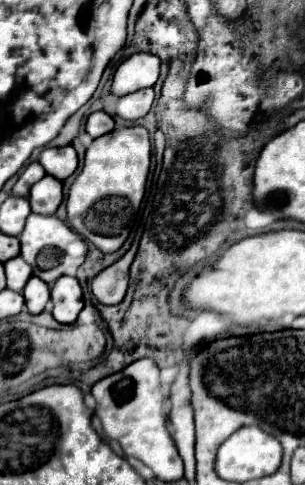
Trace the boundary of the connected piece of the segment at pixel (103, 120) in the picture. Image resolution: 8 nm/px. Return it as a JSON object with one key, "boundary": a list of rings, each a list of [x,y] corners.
{"boundary":[[[104,111],[92,113],[92,115],[88,117],[88,121],[86,121],[86,131],[88,131],[88,135],[90,135],[92,139],[102,137],[102,135],[110,133],[112,129],[114,129],[114,121],[112,121],[112,117],[110,117],[108,113],[104,113]]]}

